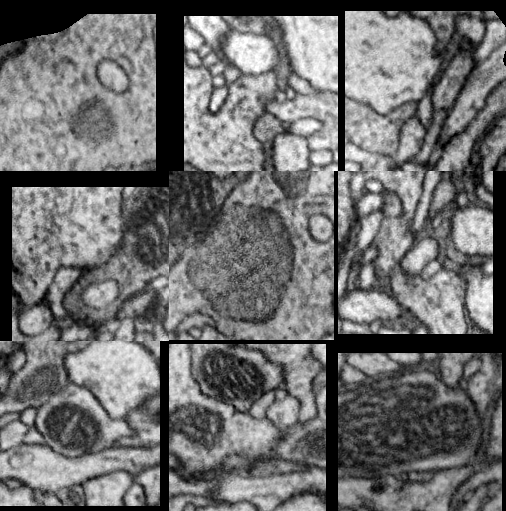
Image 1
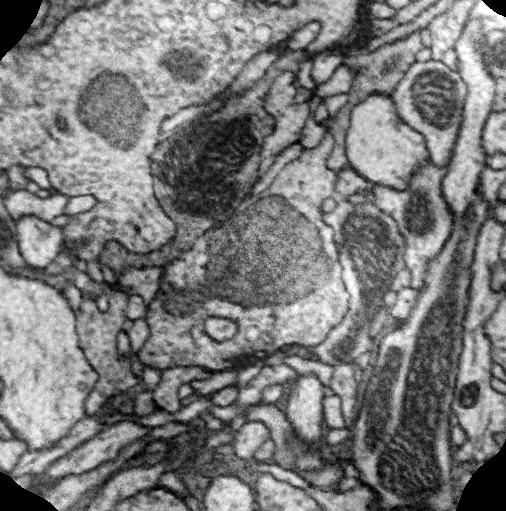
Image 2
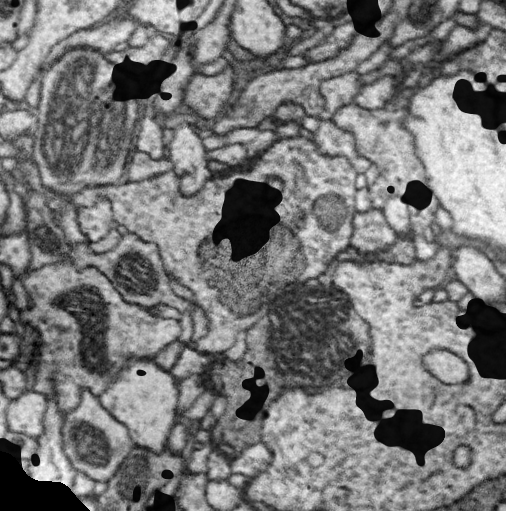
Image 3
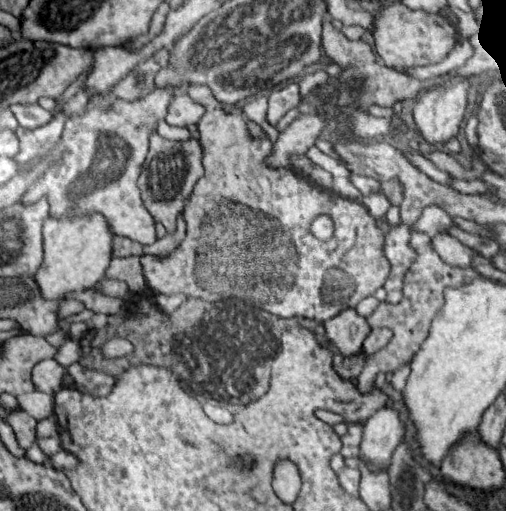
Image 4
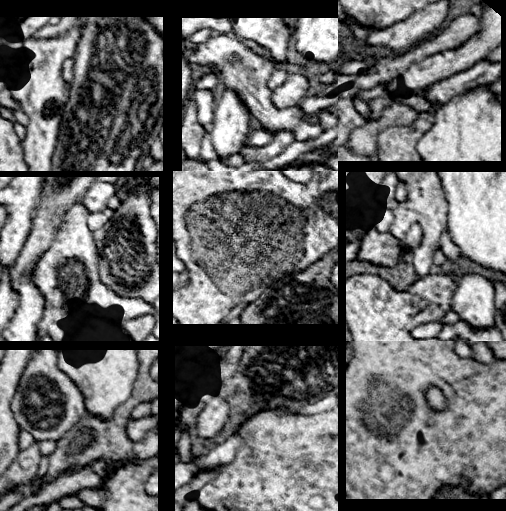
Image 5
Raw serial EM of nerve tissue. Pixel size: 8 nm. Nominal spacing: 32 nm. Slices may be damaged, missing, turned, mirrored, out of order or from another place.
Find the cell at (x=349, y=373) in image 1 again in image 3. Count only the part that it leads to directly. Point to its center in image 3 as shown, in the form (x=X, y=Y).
(x=142, y=166)

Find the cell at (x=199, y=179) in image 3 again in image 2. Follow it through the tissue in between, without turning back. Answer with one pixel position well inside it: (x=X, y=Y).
(x=304, y=410)

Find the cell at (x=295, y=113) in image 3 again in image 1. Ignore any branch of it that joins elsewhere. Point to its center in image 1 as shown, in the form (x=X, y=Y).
(x=392, y=205)

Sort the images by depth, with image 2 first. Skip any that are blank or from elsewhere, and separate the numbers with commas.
2, 5, 1, 4, 3

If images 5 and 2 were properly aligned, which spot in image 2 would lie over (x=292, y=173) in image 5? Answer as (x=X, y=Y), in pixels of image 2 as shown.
(x=226, y=325)

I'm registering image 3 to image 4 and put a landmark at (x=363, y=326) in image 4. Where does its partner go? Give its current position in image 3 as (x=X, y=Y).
(x=377, y=212)

